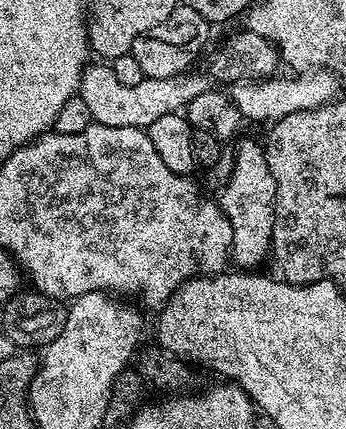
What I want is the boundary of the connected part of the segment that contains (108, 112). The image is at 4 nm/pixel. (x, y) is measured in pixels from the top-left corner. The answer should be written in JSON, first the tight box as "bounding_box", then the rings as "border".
{"bounding_box":[77,64,208,128],"border":[[[98,64],[102,66],[87,65],[82,71],[82,78],[78,82],[77,97],[82,98],[82,102],[86,105],[86,110],[91,114],[93,121],[100,126],[141,126],[148,128],[152,124],[152,120],[160,120],[160,116],[168,116],[175,112],[185,111],[186,106],[192,100],[196,100],[196,96],[200,96],[200,92],[208,89],[208,78],[205,73],[194,74],[195,72],[187,72],[177,74],[171,78],[148,78],[142,77],[140,84],[120,84],[120,80],[116,80],[113,69],[106,64]]]}

